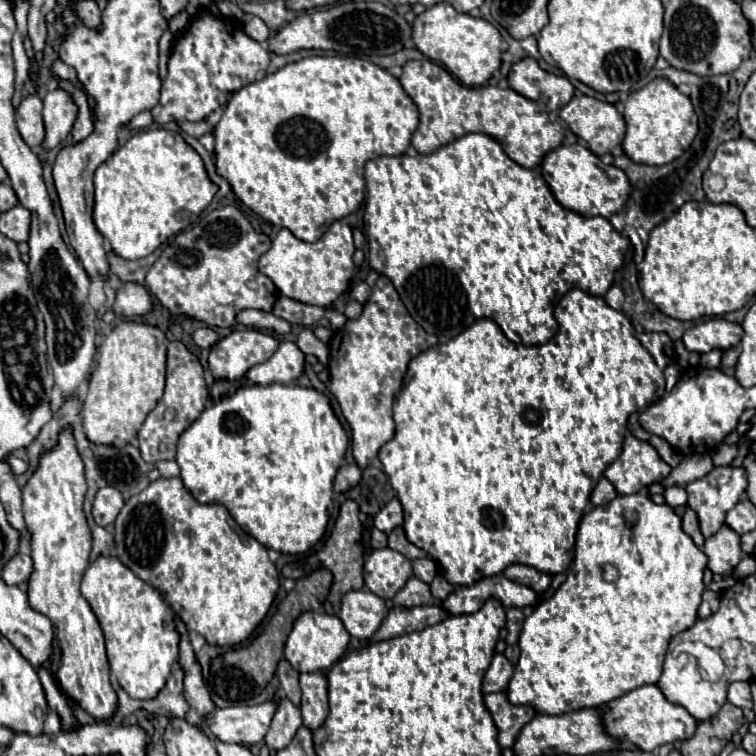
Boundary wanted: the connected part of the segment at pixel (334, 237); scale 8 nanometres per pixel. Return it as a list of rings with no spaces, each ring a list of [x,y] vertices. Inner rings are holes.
[[[334,221],[328,231],[314,243],[296,239],[288,229],[280,229],[272,247],[260,257],[258,269],[278,287],[278,293],[308,305],[328,307],[346,289],[354,275],[354,241],[352,229],[344,221]]]

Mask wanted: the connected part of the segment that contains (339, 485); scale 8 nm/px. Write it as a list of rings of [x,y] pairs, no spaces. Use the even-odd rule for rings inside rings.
[[[354,463],[342,465],[338,469],[336,479],[334,479],[334,491],[336,493],[344,493],[344,491],[356,487],[360,483],[360,479],[362,479],[362,471],[360,471],[358,465],[354,465]]]

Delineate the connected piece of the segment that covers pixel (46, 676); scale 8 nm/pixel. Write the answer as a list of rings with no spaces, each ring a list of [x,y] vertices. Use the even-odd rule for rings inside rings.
[[[40,669],[40,681],[42,681],[42,687],[46,691],[46,697],[48,697],[48,705],[60,715],[62,719],[62,729],[72,729],[76,727],[76,719],[72,717],[72,709],[70,709],[70,703],[68,699],[64,697],[64,693],[58,689],[58,685],[54,683],[54,677],[46,671],[46,669]]]

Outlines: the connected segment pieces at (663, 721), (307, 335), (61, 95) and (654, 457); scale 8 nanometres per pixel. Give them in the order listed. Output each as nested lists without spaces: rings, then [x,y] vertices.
[[[658,685],[638,687],[620,699],[604,705],[602,723],[606,733],[616,741],[626,741],[642,751],[656,751],[664,743],[684,741],[696,731],[696,719],[680,705],[672,705],[658,689]]]
[[[304,327],[304,329],[300,331],[300,335],[298,335],[298,339],[296,339],[296,345],[302,349],[302,353],[306,353],[306,355],[316,355],[318,361],[320,361],[324,367],[328,365],[328,345],[322,343],[322,341],[318,341],[318,339],[314,337],[314,333],[312,333],[310,327]]]
[[[56,89],[44,97],[42,119],[46,127],[46,137],[42,141],[42,147],[54,149],[72,131],[72,123],[76,119],[76,103],[72,101],[72,97],[68,97],[68,93]]]
[[[628,433],[622,455],[604,471],[604,477],[620,495],[632,495],[652,483],[664,481],[670,471],[670,465],[660,459],[650,443]]]

